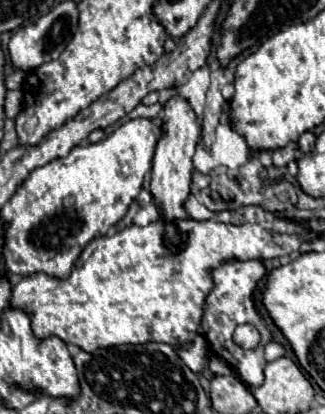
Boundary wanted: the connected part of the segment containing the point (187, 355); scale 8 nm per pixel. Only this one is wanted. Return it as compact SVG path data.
M197 335L189 349L179 349L177 353L179 353L179 357L185 361L185 365L187 365L193 373L197 373L197 375L205 369L205 363L209 361L209 351L207 351L207 347L205 347L205 337L203 337L203 335Z

